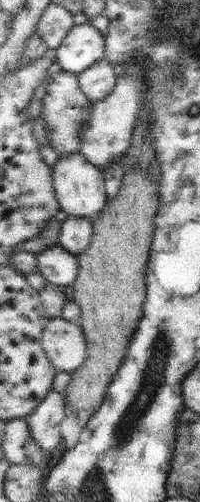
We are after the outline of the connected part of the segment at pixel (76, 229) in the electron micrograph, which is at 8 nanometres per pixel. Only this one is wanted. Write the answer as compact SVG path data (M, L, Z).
M69 216L69 219L63 222L61 244L65 246L68 251L80 256L91 248L94 233L94 221L91 221L91 218Z

